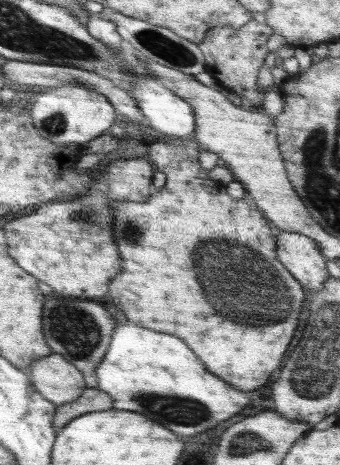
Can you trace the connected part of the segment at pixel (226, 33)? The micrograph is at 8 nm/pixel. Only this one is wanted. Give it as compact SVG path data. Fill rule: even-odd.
M251 20L248 24L243 25L236 29L235 27L213 27L209 29L204 36L204 39L199 43L200 51L205 57L206 71L217 79L223 86L225 91L229 90L236 95L239 95L241 99L249 99L253 105L257 105L258 102L262 103L264 100L264 93L257 88L257 75L259 69L264 64L264 59L269 53L267 41L269 37L274 34L275 31L267 24L257 23L255 20Z

